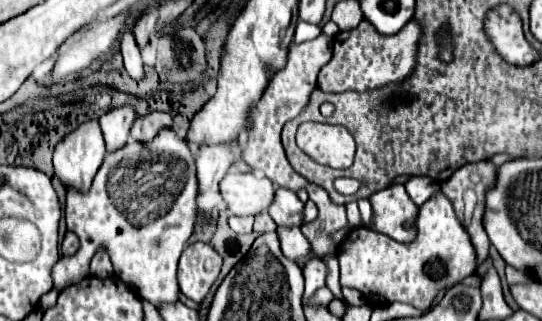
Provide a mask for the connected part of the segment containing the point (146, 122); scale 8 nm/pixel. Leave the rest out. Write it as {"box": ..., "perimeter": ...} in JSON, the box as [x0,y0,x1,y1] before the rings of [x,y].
{"box":[130,111,174,141],"perimeter":[[[152,111],[148,115],[142,115],[142,117],[136,117],[134,123],[132,123],[132,129],[130,129],[130,137],[136,139],[136,141],[150,141],[154,139],[154,135],[162,129],[162,127],[172,127],[174,121],[168,113],[162,113],[162,111]]]}

